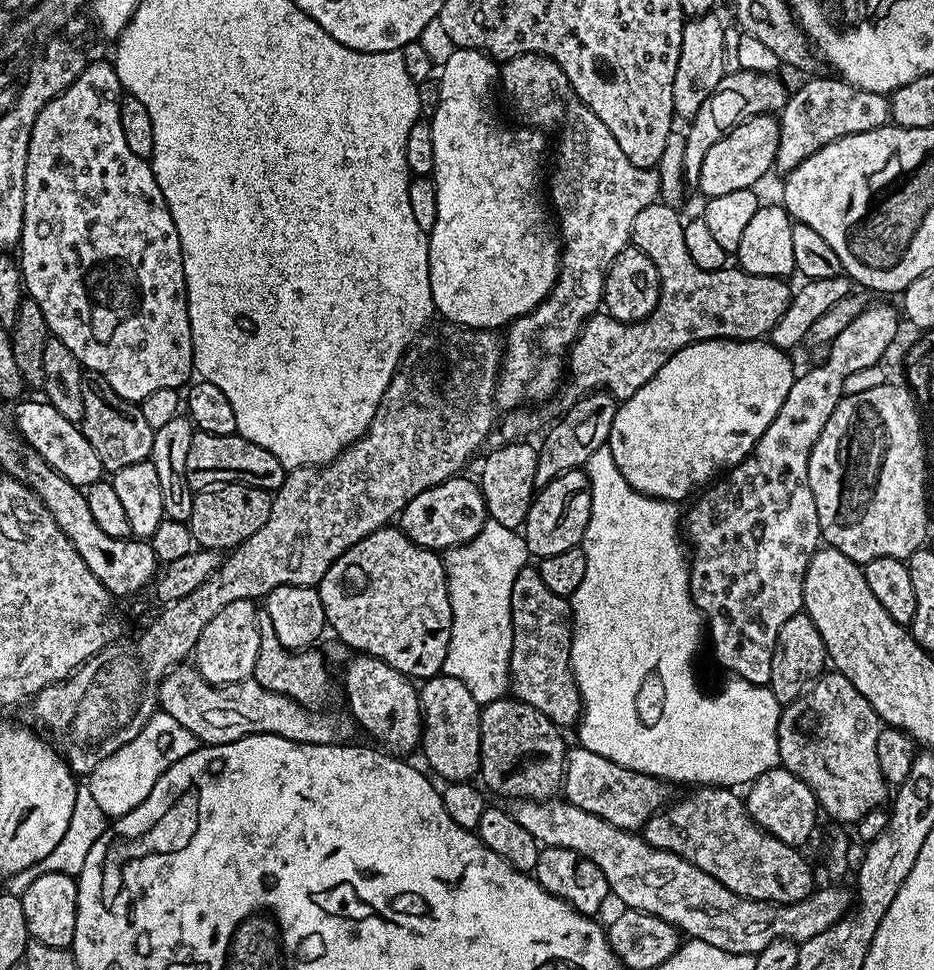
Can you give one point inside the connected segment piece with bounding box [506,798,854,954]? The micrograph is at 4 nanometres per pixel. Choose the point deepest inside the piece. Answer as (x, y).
(656, 881)

